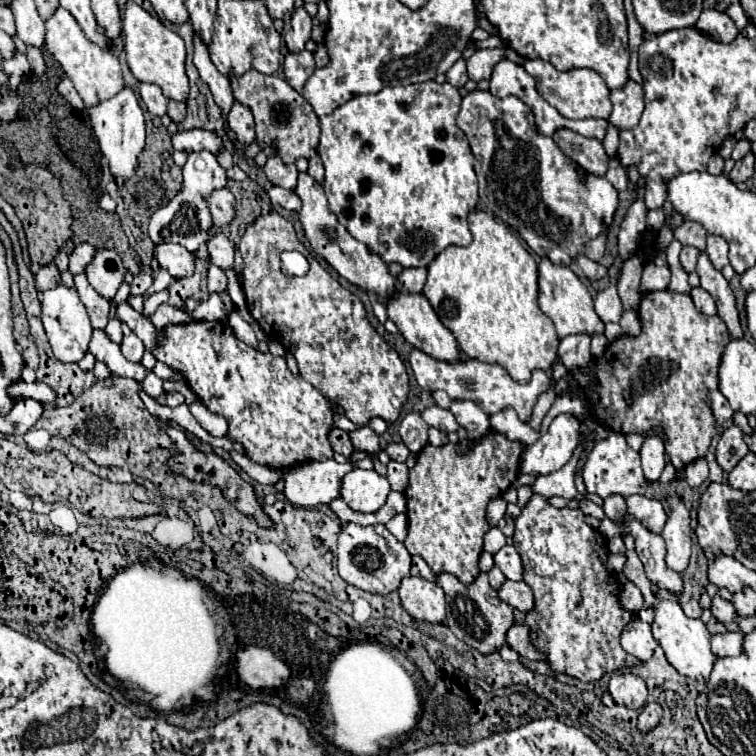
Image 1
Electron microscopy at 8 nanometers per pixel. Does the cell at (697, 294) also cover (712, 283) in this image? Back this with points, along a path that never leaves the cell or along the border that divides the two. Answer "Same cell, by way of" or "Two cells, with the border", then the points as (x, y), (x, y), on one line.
Two cells, with the border (699, 287), (702, 287), (704, 290), (706, 290), (706, 292), (708, 292), (708, 294), (712, 295), (712, 298), (714, 298), (717, 308), (717, 315)

